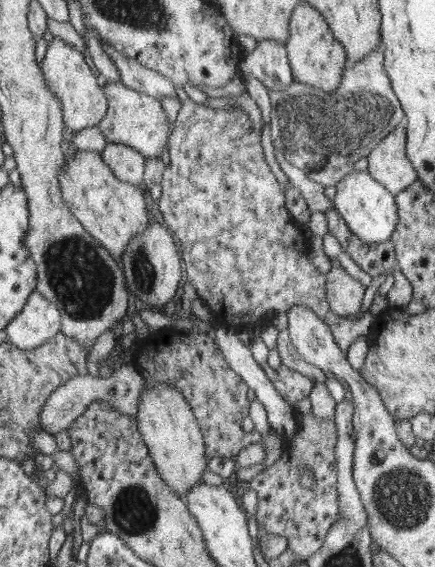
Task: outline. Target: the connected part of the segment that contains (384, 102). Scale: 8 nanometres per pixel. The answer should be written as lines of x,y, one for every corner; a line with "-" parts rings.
381,43
370,53
367,54
361,61
356,64
348,63
343,71
340,83
337,83
337,87
330,91
316,90
313,87
292,82
285,90
273,92
267,90
267,95
270,101
270,133
271,141
274,149
281,151
281,155
293,166
298,167
306,176
315,183
322,185
323,187
335,185
341,177
347,175
353,171
354,163
357,163
358,159
366,158
366,156
372,151
372,148
381,140
384,139
387,134
393,131
394,127
397,127
397,123
403,121
404,113
401,110
397,97
392,93
391,87
385,71
383,71
383,46

